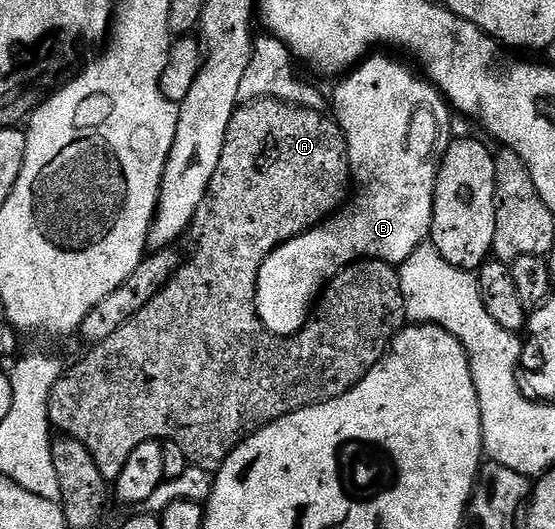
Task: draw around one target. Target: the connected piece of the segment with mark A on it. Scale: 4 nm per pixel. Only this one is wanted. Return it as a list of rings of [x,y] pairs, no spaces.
[[[262,99],[240,103],[231,115],[227,141],[221,150],[221,160],[217,162],[217,170],[207,187],[207,197],[201,202],[197,214],[191,220],[189,229],[190,235],[195,235],[195,249],[191,257],[186,257],[185,262],[180,263],[171,281],[162,288],[154,298],[129,322],[125,322],[117,330],[117,334],[109,334],[105,342],[94,345],[91,352],[84,360],[76,362],[72,368],[68,367],[59,381],[53,386],[53,394],[49,398],[49,418],[52,429],[58,430],[62,435],[71,436],[80,440],[93,454],[93,460],[97,462],[97,470],[101,470],[103,479],[114,482],[125,470],[133,450],[145,442],[154,440],[173,441],[184,451],[188,465],[214,474],[224,464],[228,454],[239,445],[246,436],[284,417],[285,414],[293,414],[302,408],[308,408],[314,404],[324,404],[326,400],[337,398],[345,394],[353,386],[377,366],[379,359],[390,349],[395,335],[403,331],[408,323],[407,311],[405,310],[405,298],[401,294],[401,282],[394,264],[386,264],[383,260],[356,260],[355,263],[343,269],[338,276],[331,279],[331,283],[323,289],[317,303],[313,308],[313,315],[308,319],[307,325],[295,336],[278,336],[273,334],[262,322],[255,309],[255,287],[261,266],[265,258],[278,244],[283,244],[293,237],[299,236],[302,232],[309,231],[316,224],[335,215],[343,207],[353,188],[353,173],[347,143],[339,125],[335,123],[330,115],[322,111],[304,108],[298,104],[289,104],[286,100]]]

